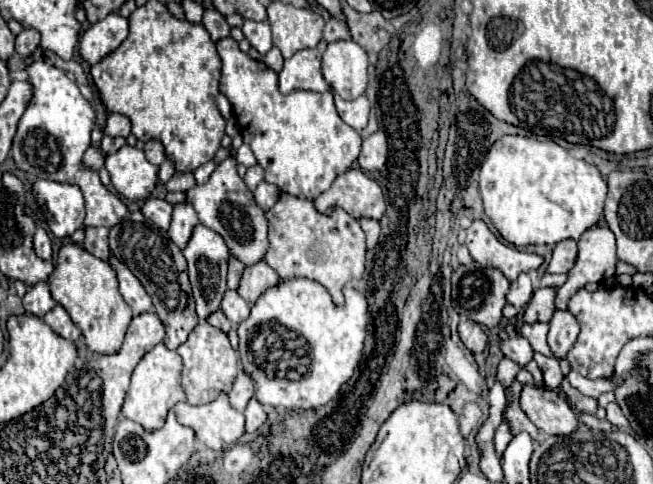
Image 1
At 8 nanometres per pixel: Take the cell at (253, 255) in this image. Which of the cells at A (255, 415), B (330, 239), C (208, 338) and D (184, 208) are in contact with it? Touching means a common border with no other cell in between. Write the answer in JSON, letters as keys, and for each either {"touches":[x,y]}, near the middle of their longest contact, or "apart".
{"A":"apart","B":{"touches":[266,236]},"C":"apart","D":{"touches":[193,209]}}

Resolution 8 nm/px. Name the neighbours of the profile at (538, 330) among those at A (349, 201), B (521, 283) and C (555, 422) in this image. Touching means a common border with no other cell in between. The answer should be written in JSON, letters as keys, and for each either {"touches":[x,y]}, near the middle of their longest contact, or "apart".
{"A":"apart","B":"apart","C":"apart"}

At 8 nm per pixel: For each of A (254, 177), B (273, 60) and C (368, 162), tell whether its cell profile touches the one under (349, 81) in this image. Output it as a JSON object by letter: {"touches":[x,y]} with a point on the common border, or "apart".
{"A":"apart","B":"apart","C":"apart"}

